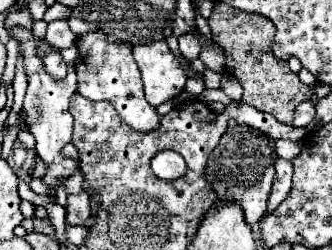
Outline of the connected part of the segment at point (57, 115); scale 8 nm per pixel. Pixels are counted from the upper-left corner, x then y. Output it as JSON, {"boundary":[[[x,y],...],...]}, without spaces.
{"boundary":[[[26,41],[20,43],[20,51],[24,55],[24,65],[26,65],[26,75],[28,75],[28,91],[26,91],[26,99],[24,99],[24,113],[26,113],[26,125],[30,129],[30,133],[36,137],[36,151],[38,157],[42,157],[50,167],[48,173],[44,175],[44,181],[50,187],[50,195],[54,197],[54,189],[56,189],[56,181],[60,177],[70,177],[72,173],[76,173],[78,163],[74,159],[64,159],[60,149],[70,143],[72,139],[72,115],[68,111],[68,103],[70,97],[76,93],[77,76],[74,65],[69,65],[69,71],[64,80],[52,79],[44,67],[42,67],[42,59],[36,55],[36,43],[34,41]]]}

